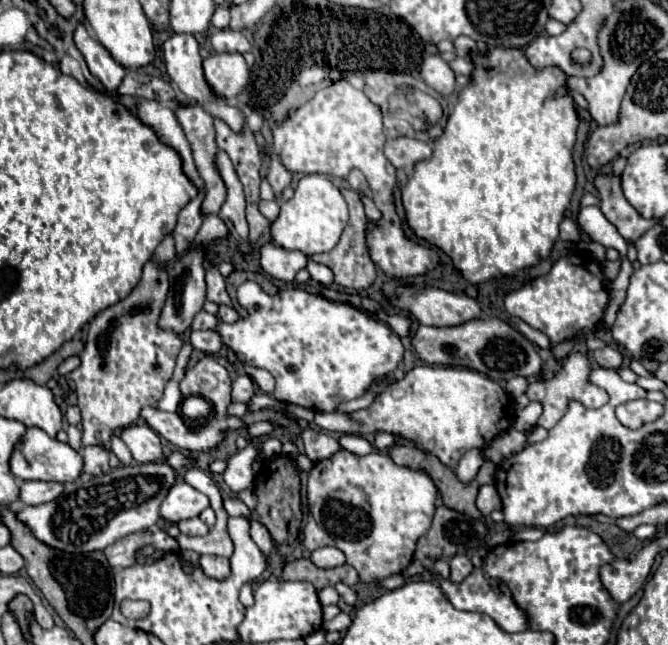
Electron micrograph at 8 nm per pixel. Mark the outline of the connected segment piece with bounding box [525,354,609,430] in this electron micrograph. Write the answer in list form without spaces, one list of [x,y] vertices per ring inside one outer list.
[[[571,354],[571,356],[563,362],[563,368],[561,368],[551,380],[529,384],[529,388],[527,388],[527,392],[525,392],[527,398],[529,398],[529,400],[539,400],[539,402],[543,402],[543,414],[541,414],[541,418],[539,418],[539,422],[537,422],[539,426],[543,426],[543,428],[547,428],[547,430],[553,428],[553,424],[557,424],[557,420],[563,416],[563,412],[565,412],[569,400],[579,400],[579,402],[583,402],[587,408],[601,408],[601,406],[605,406],[605,404],[609,402],[609,396],[607,396],[607,392],[605,392],[603,388],[589,384],[590,372],[591,364],[589,364],[587,356],[583,356],[583,354]]]

